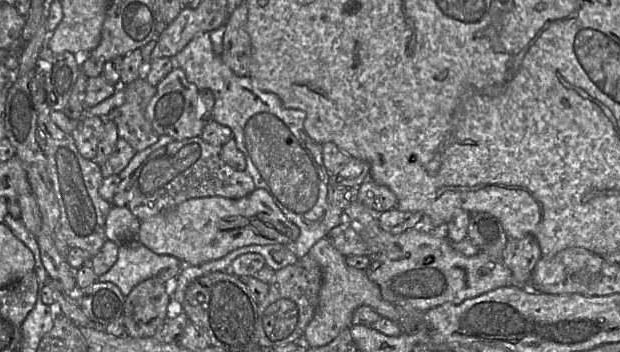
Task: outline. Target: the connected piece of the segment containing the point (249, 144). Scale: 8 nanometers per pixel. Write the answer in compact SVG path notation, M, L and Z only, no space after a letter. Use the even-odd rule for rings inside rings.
M210 33L197 35L173 59L175 66L184 71L189 82L200 91L208 89L213 92L215 103L211 119L232 130L236 145L246 158L246 170L252 176L256 188L269 192L285 217L299 228L300 234L290 245L247 245L220 259L196 266L183 265L181 272L166 282L173 285L167 318L175 318L183 312L186 289L195 279L211 272L230 271L233 260L247 253L262 255L266 265L274 271L295 264L308 254L316 242L326 238L334 227L344 221L344 211L328 202L330 172L323 163L322 145L312 140L304 129L306 114L303 110L285 108L276 94L262 91L250 76L237 76L222 61L221 55L214 52Z

